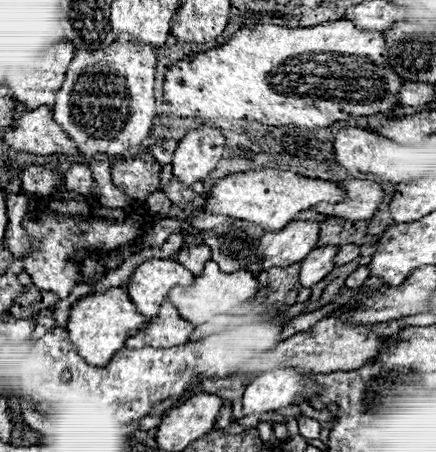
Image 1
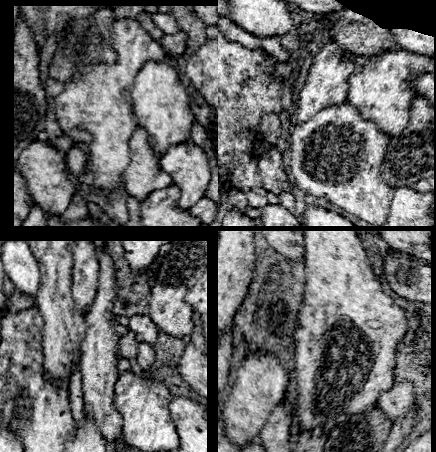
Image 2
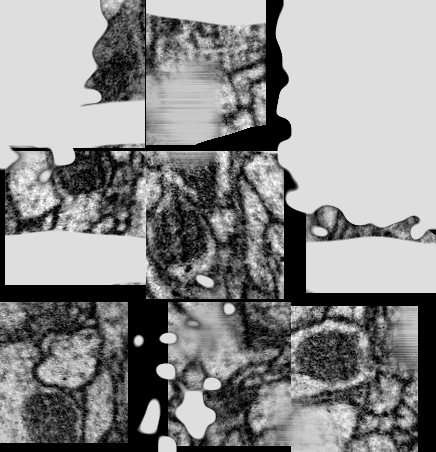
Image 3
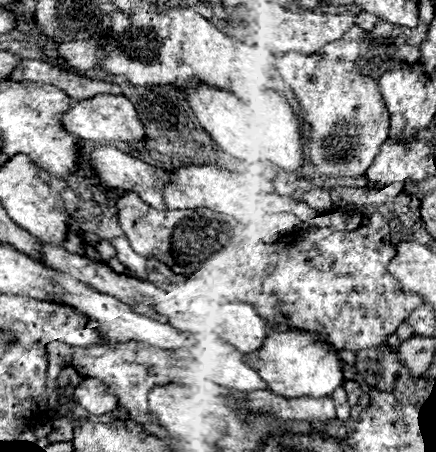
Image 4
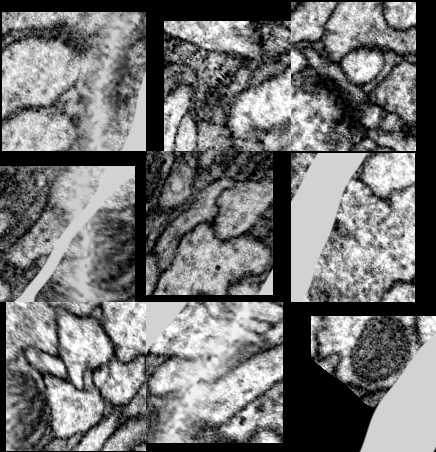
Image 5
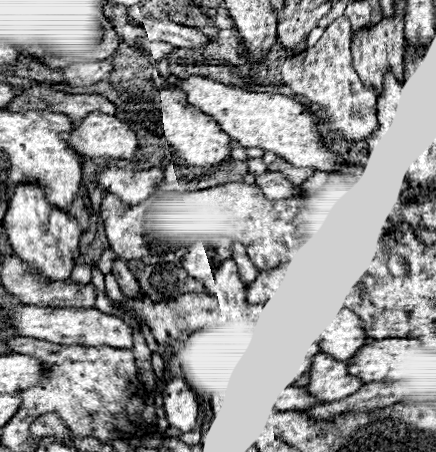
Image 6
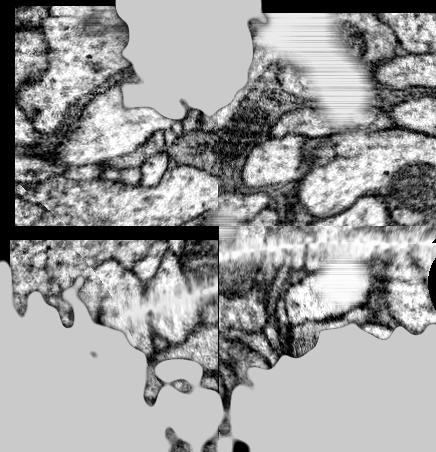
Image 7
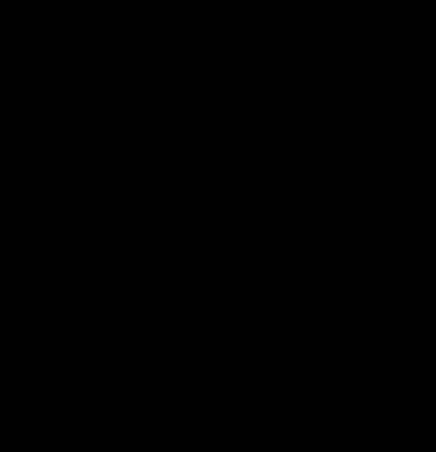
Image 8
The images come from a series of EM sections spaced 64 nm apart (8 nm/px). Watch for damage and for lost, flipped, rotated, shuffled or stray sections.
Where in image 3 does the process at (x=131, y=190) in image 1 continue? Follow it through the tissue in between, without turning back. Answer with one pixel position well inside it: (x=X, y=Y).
(x=387, y=396)

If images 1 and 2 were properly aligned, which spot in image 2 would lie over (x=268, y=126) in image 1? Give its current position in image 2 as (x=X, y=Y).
(x=294, y=297)

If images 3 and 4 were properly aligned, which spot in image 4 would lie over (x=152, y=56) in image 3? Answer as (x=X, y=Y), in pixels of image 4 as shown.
(x=28, y=292)

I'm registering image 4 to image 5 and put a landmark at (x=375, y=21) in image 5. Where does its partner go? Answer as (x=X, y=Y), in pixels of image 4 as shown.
(x=148, y=383)

